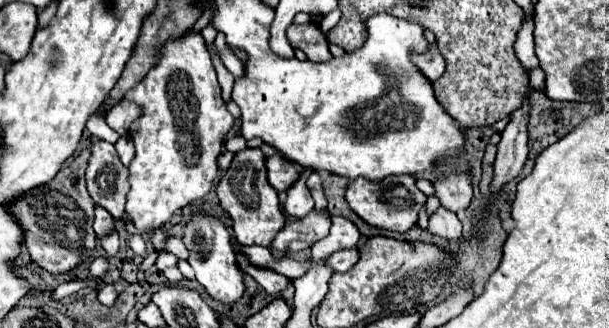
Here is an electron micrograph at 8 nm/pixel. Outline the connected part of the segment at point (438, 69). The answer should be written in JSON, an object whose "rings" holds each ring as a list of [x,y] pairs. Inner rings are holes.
{"rings":[[[425,29],[424,36],[429,42],[429,52],[427,54],[417,54],[413,56],[415,66],[431,80],[435,82],[443,72],[445,72],[445,58],[437,50],[436,37],[433,32]]]}

